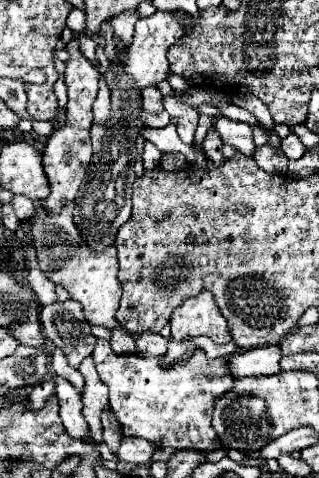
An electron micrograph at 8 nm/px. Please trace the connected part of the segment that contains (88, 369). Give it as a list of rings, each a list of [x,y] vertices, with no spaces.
[[[85,358],[79,364],[79,372],[85,378],[85,388],[81,392],[83,402],[83,414],[87,416],[87,422],[91,424],[91,432],[95,432],[93,440],[101,442],[103,426],[101,426],[101,412],[107,408],[107,386],[99,380],[99,374],[95,370],[95,364],[91,358]]]

